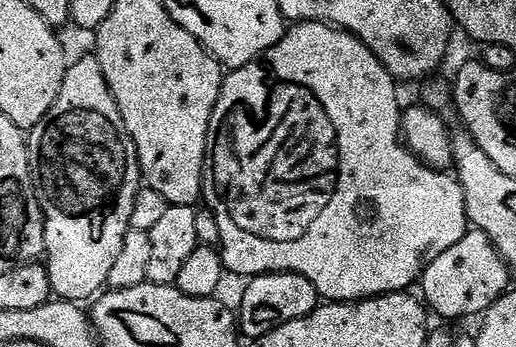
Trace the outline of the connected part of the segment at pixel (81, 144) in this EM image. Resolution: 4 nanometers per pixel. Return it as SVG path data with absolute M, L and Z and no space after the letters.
M88 56L79 58L70 63L63 77L61 90L57 92L57 98L41 116L41 120L32 126L27 134L27 155L29 156L29 168L31 169L31 179L35 185L35 195L39 198L39 203L43 206L43 223L45 224L45 265L47 275L51 281L51 289L56 299L73 302L76 304L86 303L86 298L94 299L107 286L109 272L113 269L113 263L117 260L117 252L121 252L121 244L125 244L127 231L131 229L131 217L133 216L133 204L141 189L141 171L139 168L139 157L135 151L133 140L125 128L125 120L121 120L121 112L115 103L115 97L111 95L109 84L101 72L101 64L98 58Z

